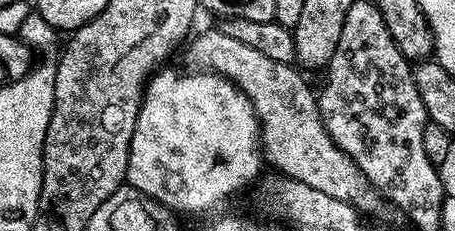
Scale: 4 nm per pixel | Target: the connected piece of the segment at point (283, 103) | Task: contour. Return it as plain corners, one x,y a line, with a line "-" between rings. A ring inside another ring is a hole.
219,28
205,30
195,38
188,43
189,62
193,65
190,67
230,78
245,93
247,100
251,100
259,123
261,153
276,173
303,180
303,184
318,192
327,192
327,196
335,196
335,200
357,207
362,215
381,214
387,210
381,191
363,176
351,156
331,140
321,119
318,95
305,83
306,75
296,65
271,60
255,52
255,48
227,36

